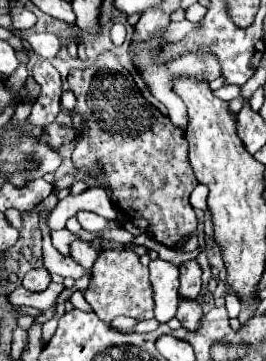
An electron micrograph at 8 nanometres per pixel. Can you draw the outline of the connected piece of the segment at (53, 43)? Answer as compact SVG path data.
M41 32L41 34L27 34L25 36L29 48L39 54L41 58L53 58L57 56L59 48L61 48L61 40L55 34L49 32Z

